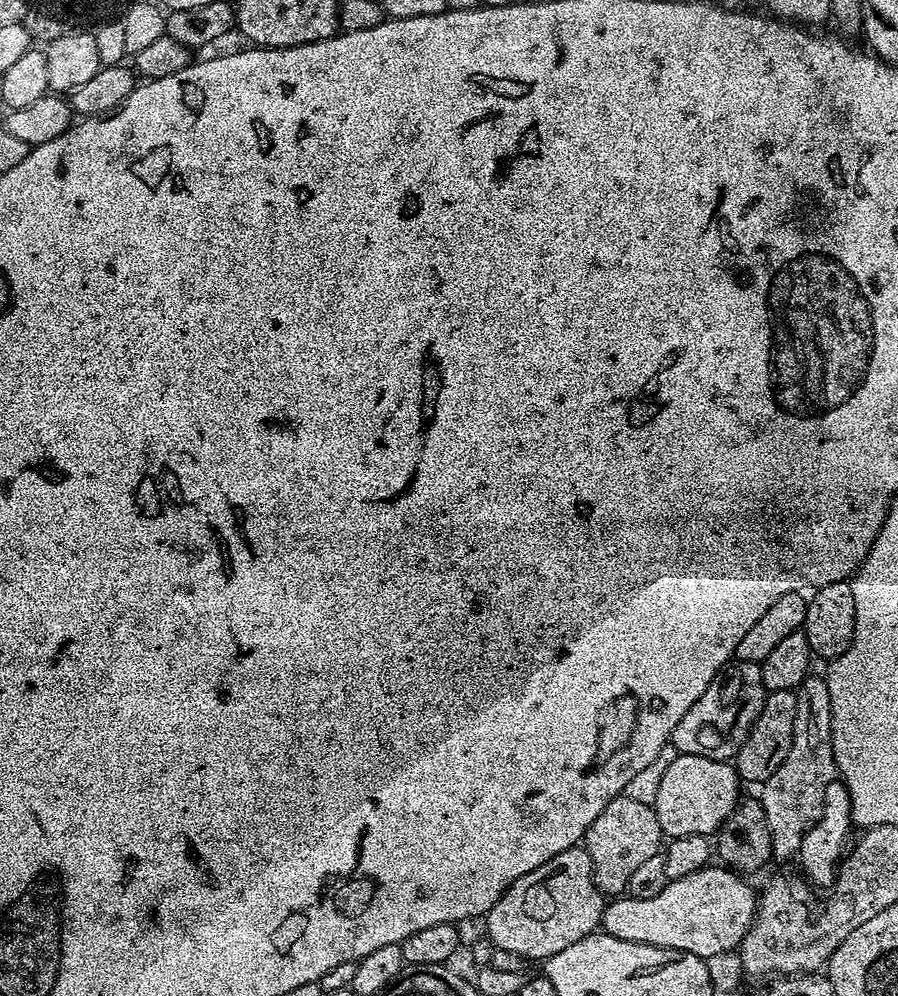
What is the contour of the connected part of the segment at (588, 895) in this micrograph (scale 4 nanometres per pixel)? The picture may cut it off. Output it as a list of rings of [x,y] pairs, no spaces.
[[[583,846],[570,850],[562,850],[562,854],[554,854],[550,862],[542,862],[538,870],[530,870],[514,886],[498,898],[496,905],[486,913],[488,918],[487,937],[493,941],[496,948],[510,950],[510,954],[523,956],[525,961],[543,962],[549,960],[558,950],[566,950],[566,946],[574,946],[574,942],[582,942],[589,934],[600,928],[600,919],[604,913],[606,897],[598,890],[594,882],[594,874],[590,866],[590,854]]]

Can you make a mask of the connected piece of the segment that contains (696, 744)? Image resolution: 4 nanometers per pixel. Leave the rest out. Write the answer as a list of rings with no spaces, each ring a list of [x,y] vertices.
[[[745,660],[725,664],[714,682],[706,686],[706,694],[702,694],[702,698],[698,698],[698,702],[686,710],[682,722],[674,726],[670,743],[677,753],[685,756],[731,761],[742,742],[746,742],[752,724],[762,710],[765,695],[759,664]]]

